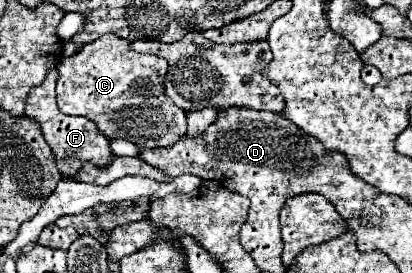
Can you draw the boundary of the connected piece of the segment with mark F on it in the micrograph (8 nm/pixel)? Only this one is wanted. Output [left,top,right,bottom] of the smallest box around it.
[25,68,113,178]

